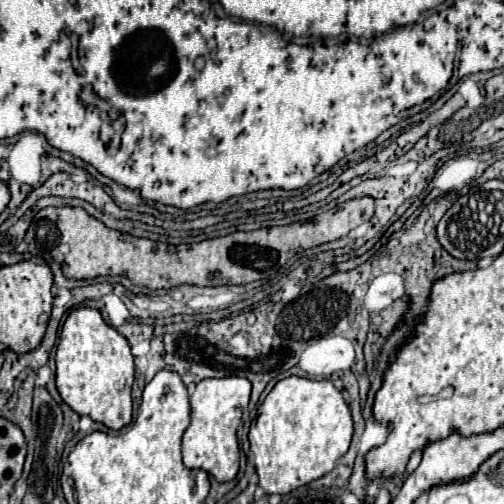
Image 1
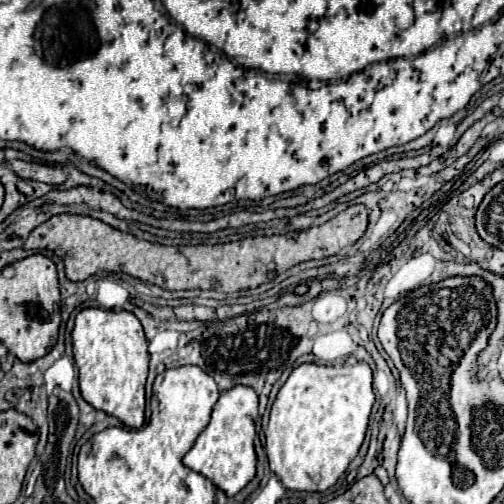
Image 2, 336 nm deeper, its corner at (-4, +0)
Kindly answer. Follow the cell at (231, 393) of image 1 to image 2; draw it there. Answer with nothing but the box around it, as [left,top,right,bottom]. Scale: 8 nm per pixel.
[184,385,258,497]

